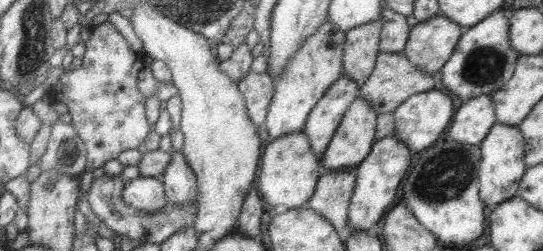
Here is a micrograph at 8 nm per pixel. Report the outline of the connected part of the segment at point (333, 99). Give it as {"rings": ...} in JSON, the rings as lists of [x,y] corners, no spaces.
{"rings":[[[341,75],[311,108],[301,131],[307,136],[311,151],[318,159],[322,157],[345,110],[359,93],[358,85]]]}

